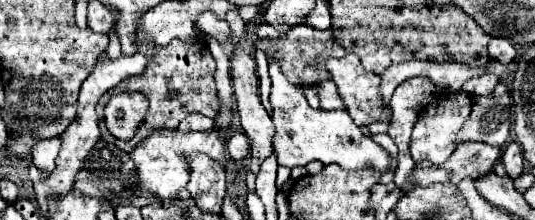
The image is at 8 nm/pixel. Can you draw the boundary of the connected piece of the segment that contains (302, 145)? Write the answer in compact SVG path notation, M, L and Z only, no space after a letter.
M275 61L269 63L269 75L273 81L271 87L271 105L273 105L271 119L275 123L273 149L279 165L293 169L293 167L305 167L311 161L321 161L323 165L337 163L343 169L363 169L365 165L381 173L389 169L389 153L375 141L371 141L371 137L363 135L363 131L349 117L347 109L339 111L311 109L303 95L303 89L289 85Z

